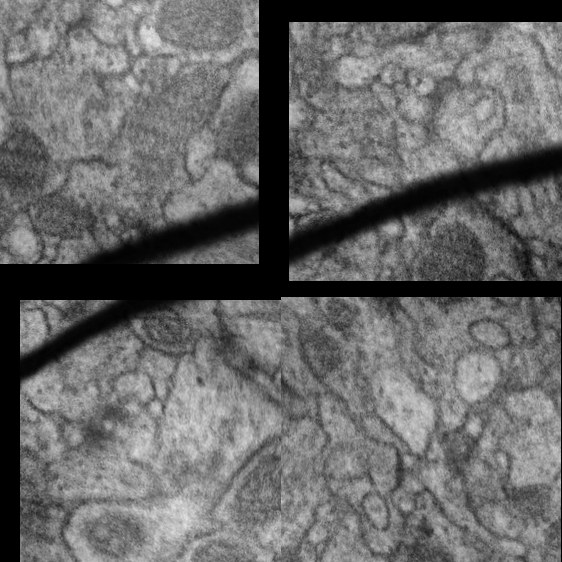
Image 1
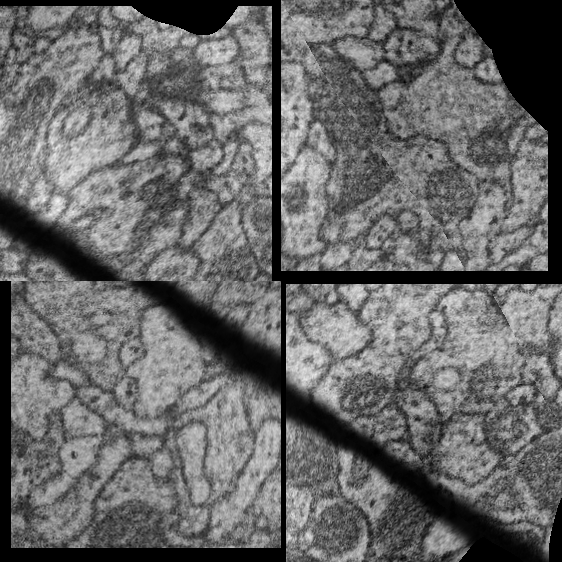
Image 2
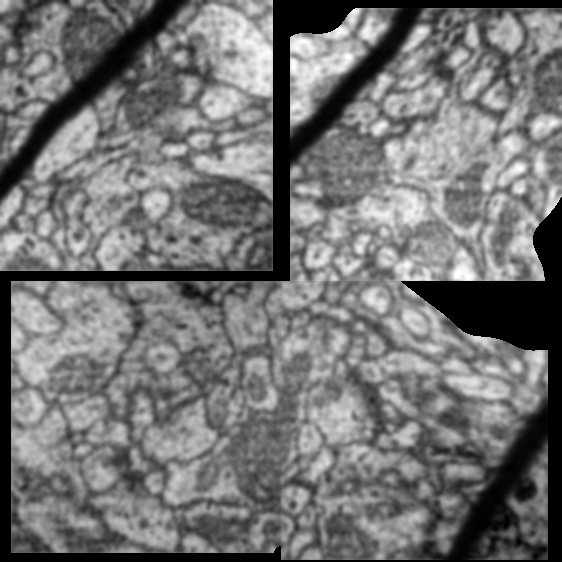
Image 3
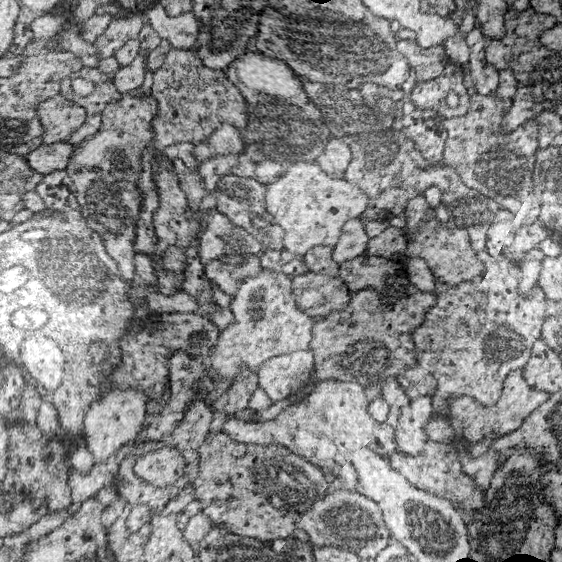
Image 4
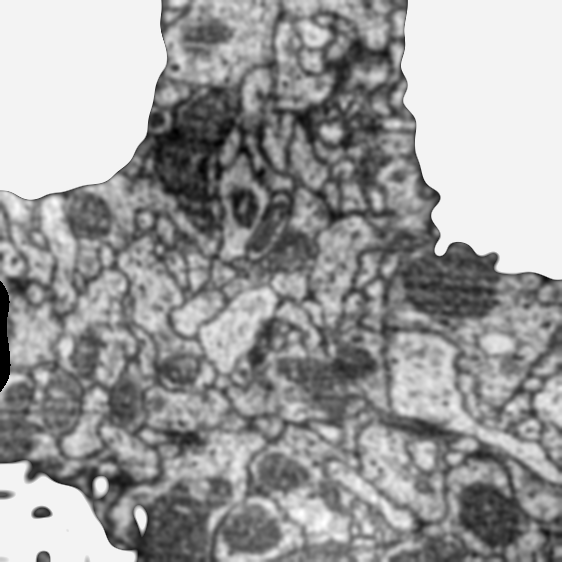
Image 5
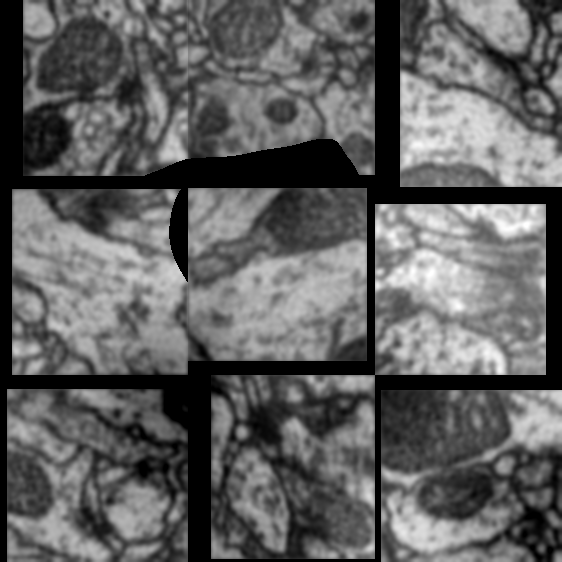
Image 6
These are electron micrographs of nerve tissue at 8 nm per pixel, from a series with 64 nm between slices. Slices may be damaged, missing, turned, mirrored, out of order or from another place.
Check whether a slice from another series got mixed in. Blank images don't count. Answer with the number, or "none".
6

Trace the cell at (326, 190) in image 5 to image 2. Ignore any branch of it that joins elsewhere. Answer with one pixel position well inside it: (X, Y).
(205, 207)

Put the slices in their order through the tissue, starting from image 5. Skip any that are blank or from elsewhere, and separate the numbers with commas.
5, 2, 3, 1, 4

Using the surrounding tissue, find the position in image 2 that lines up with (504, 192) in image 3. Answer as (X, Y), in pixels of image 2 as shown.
(536, 140)

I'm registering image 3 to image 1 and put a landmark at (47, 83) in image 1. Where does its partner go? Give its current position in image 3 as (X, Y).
(457, 131)

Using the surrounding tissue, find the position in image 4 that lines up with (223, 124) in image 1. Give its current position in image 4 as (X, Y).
(311, 134)

